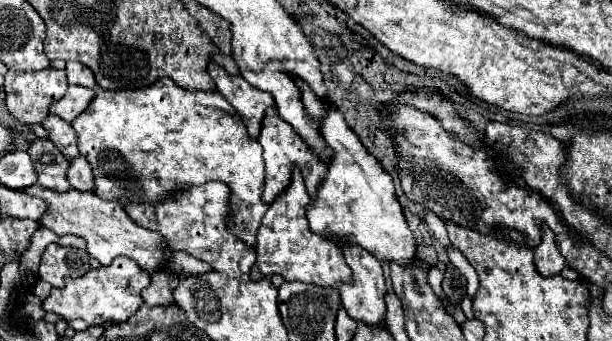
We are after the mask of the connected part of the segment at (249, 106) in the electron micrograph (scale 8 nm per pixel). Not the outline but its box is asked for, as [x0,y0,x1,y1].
[211,68,275,140]

